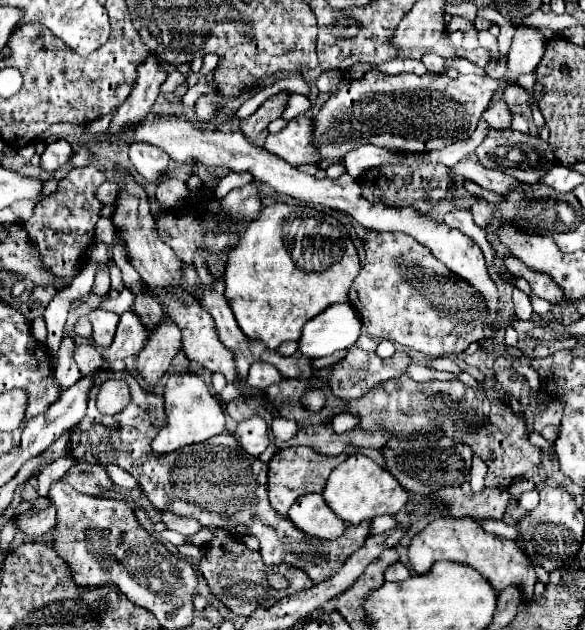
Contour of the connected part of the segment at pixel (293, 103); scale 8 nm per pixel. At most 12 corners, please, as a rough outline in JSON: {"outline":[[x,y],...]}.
{"outline":[[291,95],[283,119],[307,113],[307,97]]}

